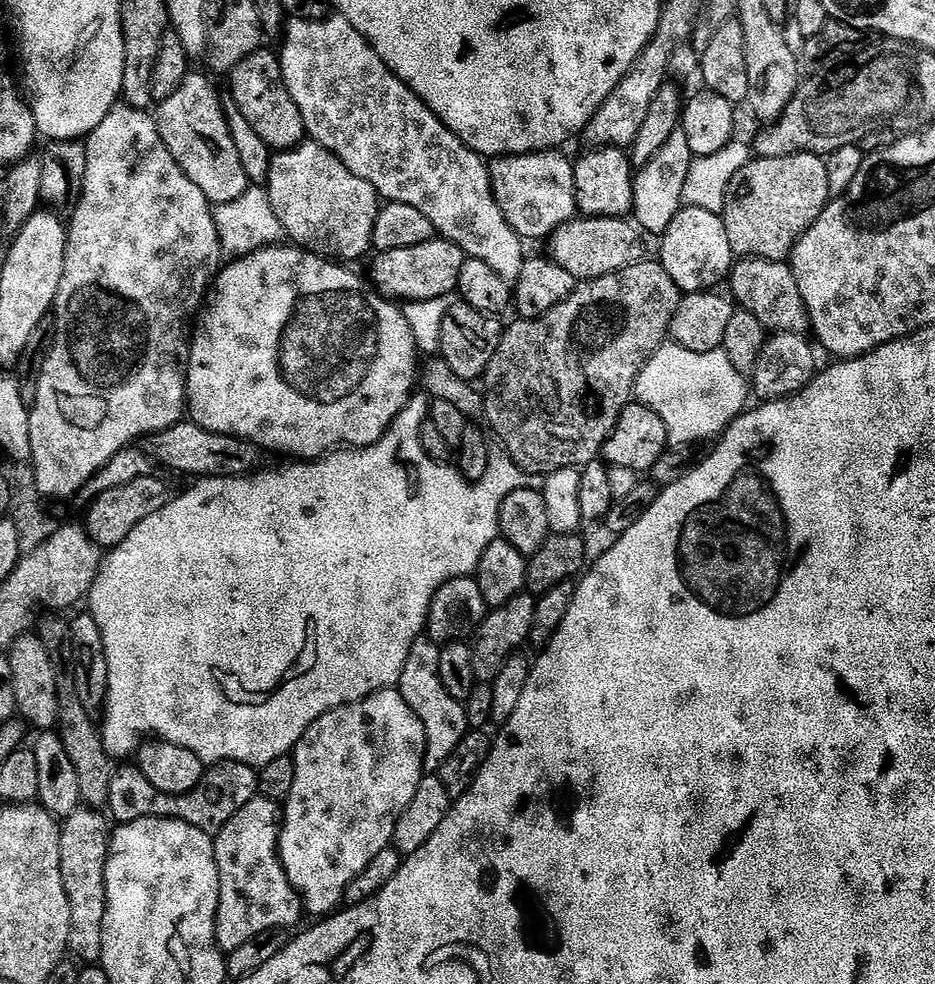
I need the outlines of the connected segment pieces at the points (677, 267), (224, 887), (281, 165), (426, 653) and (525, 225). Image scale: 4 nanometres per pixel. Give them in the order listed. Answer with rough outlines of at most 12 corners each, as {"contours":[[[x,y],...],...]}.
{"contours":[[[681,207],[658,262],[681,293],[715,289],[734,257],[723,217]],[[257,794],[215,833],[216,943],[288,930],[282,808]],[[277,151],[284,236],[336,262],[370,252],[382,201],[333,152]],[[414,642],[398,691],[424,731],[439,773],[468,735],[467,710],[438,678],[441,645]],[[560,150],[491,161],[492,197],[525,241],[577,215]]]}

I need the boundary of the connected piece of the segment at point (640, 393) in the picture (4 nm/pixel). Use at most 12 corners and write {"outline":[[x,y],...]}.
{"outline":[[665,342],[635,399],[672,446],[719,437],[749,407],[723,350]]}

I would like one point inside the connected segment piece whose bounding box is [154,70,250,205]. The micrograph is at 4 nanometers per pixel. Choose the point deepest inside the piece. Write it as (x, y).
(192, 123)

